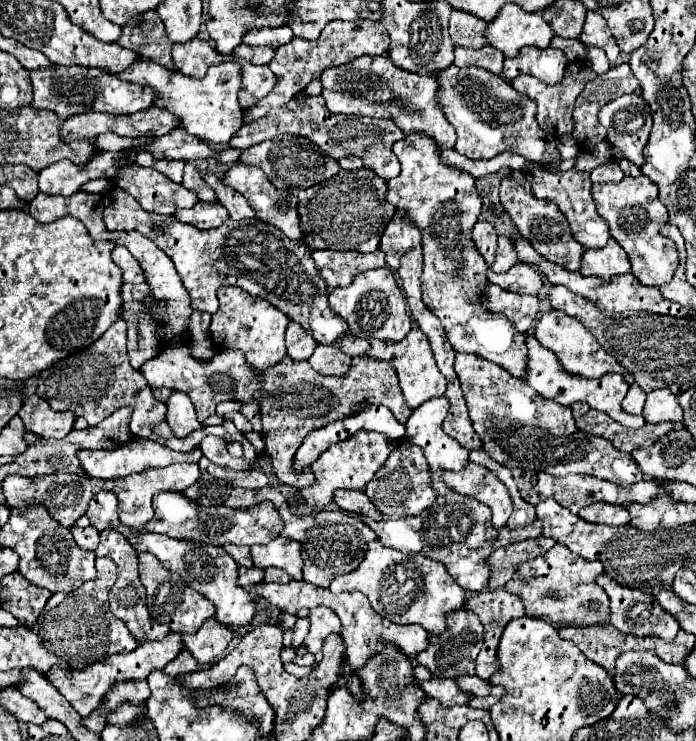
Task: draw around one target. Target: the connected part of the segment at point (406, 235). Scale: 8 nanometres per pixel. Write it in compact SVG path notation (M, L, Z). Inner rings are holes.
M395 213L393 219L387 223L383 235L381 235L381 243L379 243L379 249L385 253L385 261L387 265L397 271L399 265L401 265L401 257L415 249L415 247L421 247L421 233L417 227L411 227L403 217L401 213Z

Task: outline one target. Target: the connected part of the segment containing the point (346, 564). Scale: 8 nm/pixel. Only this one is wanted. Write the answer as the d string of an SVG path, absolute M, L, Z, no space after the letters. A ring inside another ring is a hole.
M286 501L279 509L279 513L283 517L283 531L280 536L291 537L301 543L301 557L305 561L303 579L317 587L329 587L329 583L337 575L355 571L355 567L359 567L361 561L365 559L367 543L375 539L375 533L357 515L345 513L341 509L317 511L317 513L307 513L303 517L295 517Z

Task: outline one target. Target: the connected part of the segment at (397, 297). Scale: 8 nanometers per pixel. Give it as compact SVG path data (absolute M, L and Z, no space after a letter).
M373 269L359 273L349 287L337 289L329 295L329 307L347 321L351 335L361 339L401 341L411 331L411 319L405 311L405 297L389 269Z

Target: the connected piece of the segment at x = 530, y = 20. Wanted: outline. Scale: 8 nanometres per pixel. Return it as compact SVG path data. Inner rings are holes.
M507 3L487 25L485 37L487 43L497 47L505 57L515 57L525 45L535 45L541 49L549 47L555 35L551 25L539 13L529 13L515 3Z

